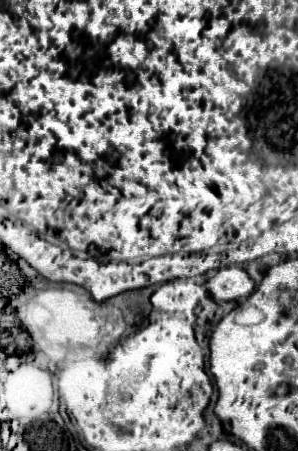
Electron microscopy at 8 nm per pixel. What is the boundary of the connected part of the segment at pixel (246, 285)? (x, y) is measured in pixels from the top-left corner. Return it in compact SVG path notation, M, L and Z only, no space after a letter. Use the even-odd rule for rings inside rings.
M228 266L228 268L218 270L214 278L206 282L204 288L206 288L206 294L214 298L216 302L222 302L222 300L230 302L230 300L250 296L250 292L254 290L254 280L248 276L246 270ZM216 296L230 296L230 298L216 298Z

